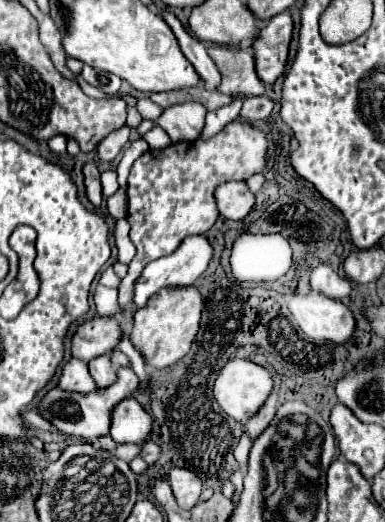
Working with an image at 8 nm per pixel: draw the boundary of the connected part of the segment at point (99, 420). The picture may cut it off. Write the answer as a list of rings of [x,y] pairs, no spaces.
[[[122,368],[118,370],[118,380],[108,390],[96,390],[92,394],[64,394],[64,390],[60,392],[58,388],[50,390],[46,398],[40,402],[38,412],[64,434],[80,436],[86,440],[100,438],[110,432],[112,410],[116,408],[116,404],[120,404],[124,398],[130,398],[136,390],[138,390],[138,376],[134,374],[134,370]]]

